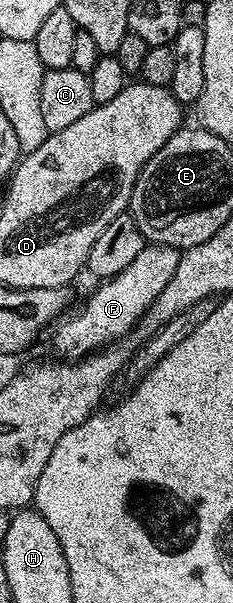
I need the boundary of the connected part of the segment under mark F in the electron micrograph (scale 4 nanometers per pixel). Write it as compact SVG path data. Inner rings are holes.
M145 244L126 271L97 284L100 286L85 299L84 309L77 313L69 312L55 326L57 329L52 337L52 345L60 352L57 354L68 359L79 359L113 344L117 339L127 338L144 318L144 312L151 307L154 299L158 299L162 287L170 283L174 270L178 268L180 254L181 250L169 245Z

